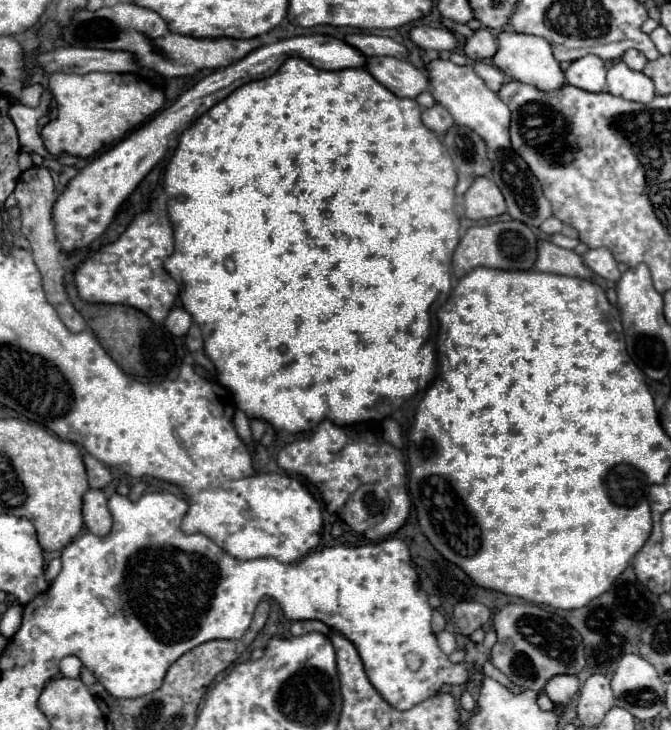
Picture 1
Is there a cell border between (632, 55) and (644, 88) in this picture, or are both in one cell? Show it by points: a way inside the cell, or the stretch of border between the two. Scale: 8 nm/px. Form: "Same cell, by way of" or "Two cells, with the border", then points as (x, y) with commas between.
Two cells, with the border (621, 60), (624, 61), (624, 63), (626, 63), (626, 65), (628, 65), (630, 69), (633, 69), (634, 71), (643, 71)

